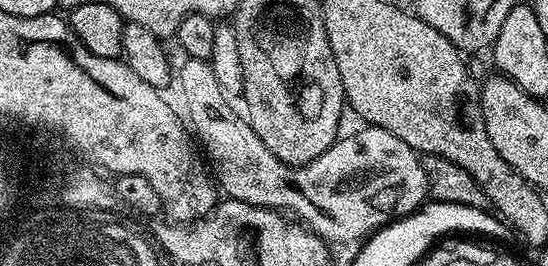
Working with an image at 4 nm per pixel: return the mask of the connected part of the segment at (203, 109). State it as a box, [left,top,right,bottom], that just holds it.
[177,57,429,244]

